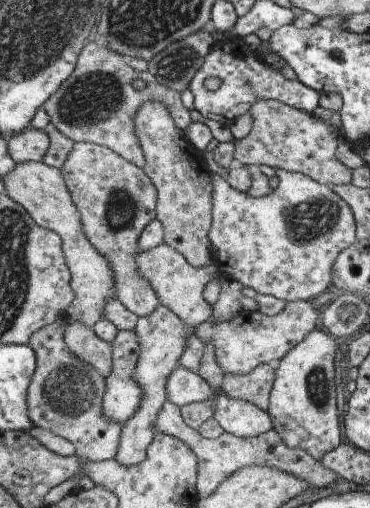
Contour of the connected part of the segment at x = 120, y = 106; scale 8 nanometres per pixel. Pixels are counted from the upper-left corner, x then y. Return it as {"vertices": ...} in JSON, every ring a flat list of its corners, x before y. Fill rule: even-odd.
{"vertices":[[96,40,88,42,79,55,73,73,52,93,43,104,44,113,53,127,73,143,94,143,105,146,113,153,120,155,129,163,141,168,144,165,144,155,134,132,136,111,147,101,158,101,166,107,168,115,174,121,176,131,184,138,186,127,191,120,189,112,184,109,178,91,168,89,156,83,156,79,146,71,135,71,128,65,124,55,110,51],[140,79,142,89,134,89,132,81]]}

